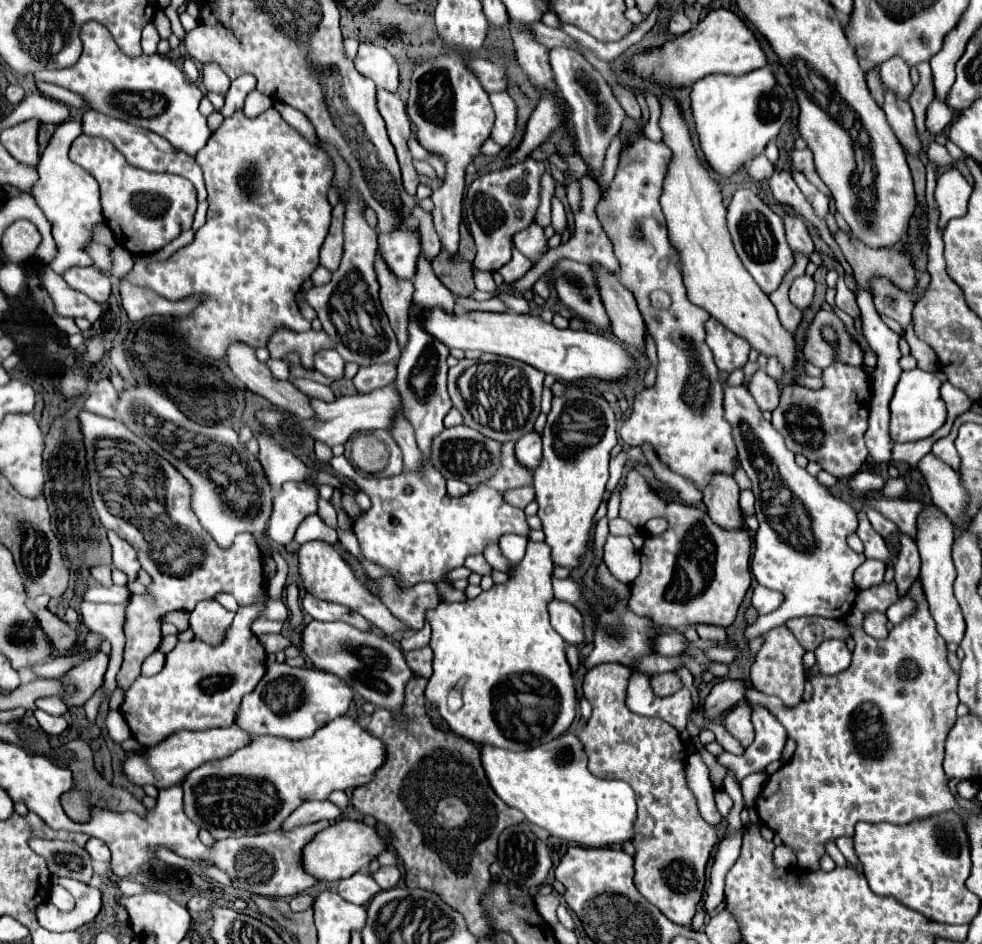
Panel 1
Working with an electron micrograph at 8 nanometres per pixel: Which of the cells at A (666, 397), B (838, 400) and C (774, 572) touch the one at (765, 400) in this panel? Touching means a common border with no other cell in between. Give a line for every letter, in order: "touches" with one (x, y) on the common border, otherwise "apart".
A: apart
B: touches (779, 400)
C: touches (754, 400)

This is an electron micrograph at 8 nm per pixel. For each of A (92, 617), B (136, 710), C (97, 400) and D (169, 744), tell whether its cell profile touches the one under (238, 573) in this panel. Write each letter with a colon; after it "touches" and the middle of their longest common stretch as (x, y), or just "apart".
A: touches (125, 640)
B: touches (250, 605)
C: touches (96, 413)
D: apart

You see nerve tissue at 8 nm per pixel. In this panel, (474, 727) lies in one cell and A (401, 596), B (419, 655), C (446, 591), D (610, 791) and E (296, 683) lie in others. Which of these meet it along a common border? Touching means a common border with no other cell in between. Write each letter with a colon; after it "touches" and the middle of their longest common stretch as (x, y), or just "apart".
A: touches (430, 609)
B: touches (431, 661)
C: touches (455, 601)
D: touches (524, 749)
E: apart

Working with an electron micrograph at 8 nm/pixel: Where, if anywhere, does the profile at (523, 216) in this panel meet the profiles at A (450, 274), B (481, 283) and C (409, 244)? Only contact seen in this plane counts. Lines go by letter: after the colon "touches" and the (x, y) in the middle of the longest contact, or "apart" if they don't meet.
A: touches (473, 241)
B: touches (481, 269)
C: apart

